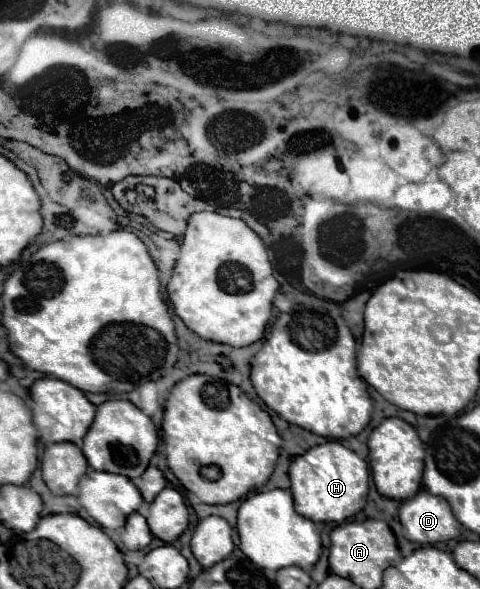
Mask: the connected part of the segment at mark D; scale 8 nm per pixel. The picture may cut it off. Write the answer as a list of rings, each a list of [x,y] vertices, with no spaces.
[[[420,490],[414,498],[402,502],[398,516],[404,536],[416,544],[446,542],[460,534],[460,522],[454,518],[450,504],[428,490]]]

